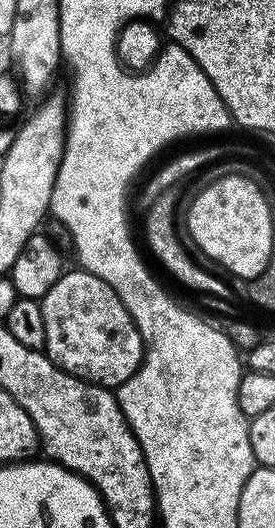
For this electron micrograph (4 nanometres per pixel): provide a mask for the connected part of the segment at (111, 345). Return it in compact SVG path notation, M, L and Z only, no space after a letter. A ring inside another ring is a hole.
M83 270L77 274L75 287L57 283L40 301L46 333L45 354L62 370L85 383L107 389L120 388L137 374L144 362L142 334L108 281L100 281L100 277Z

